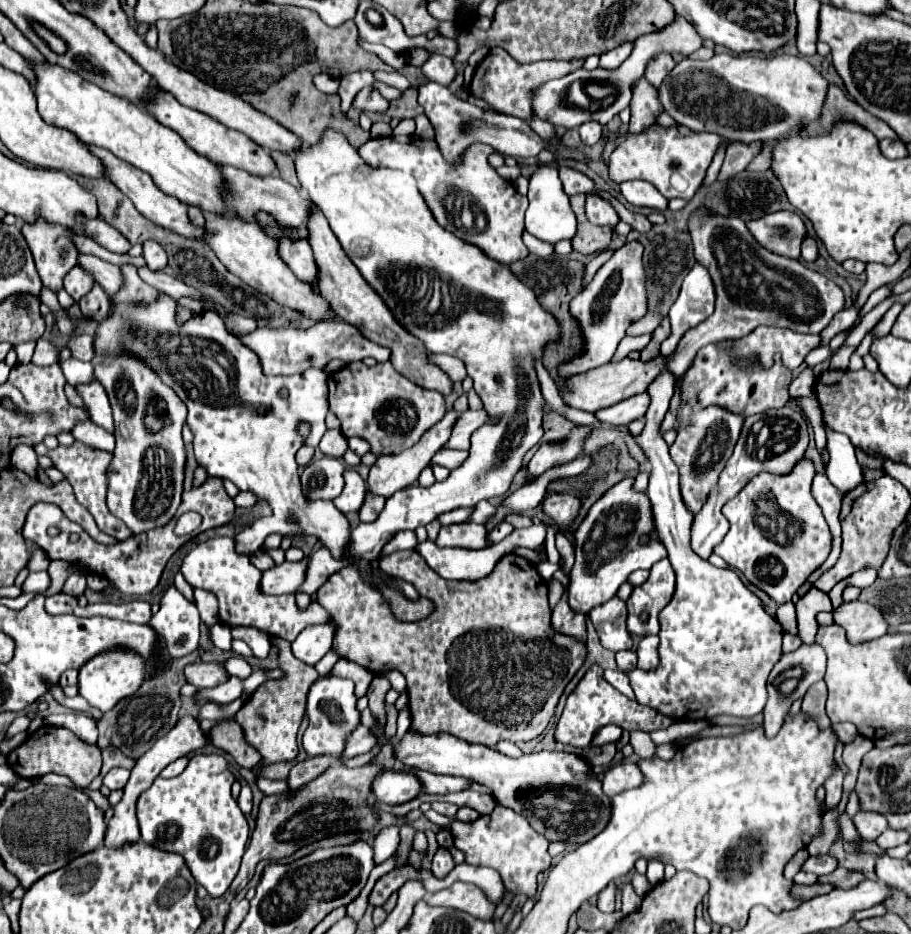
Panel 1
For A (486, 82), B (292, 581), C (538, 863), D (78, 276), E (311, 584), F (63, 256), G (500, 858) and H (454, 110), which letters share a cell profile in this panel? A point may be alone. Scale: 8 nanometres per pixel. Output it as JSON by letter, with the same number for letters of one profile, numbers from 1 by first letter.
{"A":1,"B":2,"C":3,"D":4,"E":5,"F":6,"G":3,"H":7}

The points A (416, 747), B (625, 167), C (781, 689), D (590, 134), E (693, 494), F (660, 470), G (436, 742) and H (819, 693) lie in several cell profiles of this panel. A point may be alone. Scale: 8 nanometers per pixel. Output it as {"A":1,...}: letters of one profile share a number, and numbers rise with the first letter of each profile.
{"A":1,"B":2,"C":3,"D":4,"E":5,"F":6,"G":1,"H":7}

